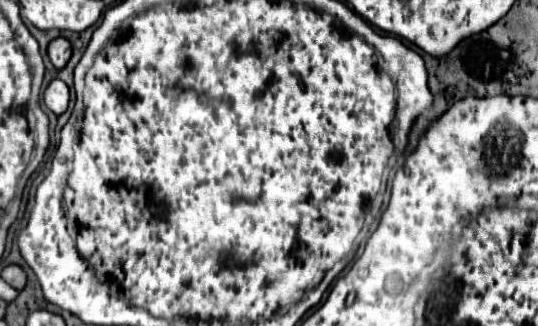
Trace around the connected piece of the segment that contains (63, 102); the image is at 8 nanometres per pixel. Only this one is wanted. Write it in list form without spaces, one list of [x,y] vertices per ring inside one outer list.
[[[53,80],[47,86],[45,94],[43,94],[43,102],[53,114],[57,114],[57,116],[63,114],[69,106],[69,88],[67,88],[67,84],[61,82],[61,80]]]

